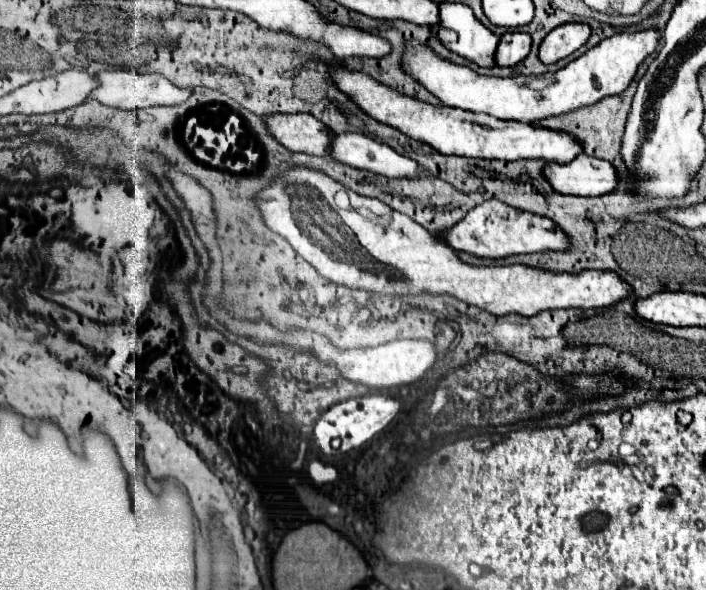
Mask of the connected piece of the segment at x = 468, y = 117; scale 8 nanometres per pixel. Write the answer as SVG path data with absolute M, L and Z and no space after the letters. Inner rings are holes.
M344 69L334 71L334 83L340 91L348 93L358 107L372 115L380 123L388 123L398 131L410 135L412 139L430 143L436 151L444 155L460 155L460 157L482 157L482 159L542 159L554 163L570 163L584 147L570 133L554 131L546 127L534 127L520 121L498 121L488 115L472 115L472 111L456 109L456 107L434 107L428 103L420 103L416 99L408 99L382 83L376 83L372 77L364 73L350 73Z

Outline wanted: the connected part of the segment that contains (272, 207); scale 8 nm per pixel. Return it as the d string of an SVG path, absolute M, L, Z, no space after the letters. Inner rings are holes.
M294 167L288 173L282 173L272 187L264 189L258 195L258 203L264 215L266 225L280 233L288 243L294 247L294 251L304 257L320 275L324 275L328 281L350 287L350 289L362 289L372 295L416 295L416 293L430 293L430 295L452 295L468 305L476 305L492 315L508 315L518 313L524 317L532 317L546 309L604 309L620 303L626 297L634 295L634 289L630 283L626 283L618 273L614 271L580 271L580 273L556 273L556 271L544 271L528 265L504 265L504 267L476 267L470 263L464 263L458 253L434 233L424 229L422 225L416 225L410 217L390 209L388 205L380 203L378 199L370 199L364 195L358 195L354 191L348 191L328 175L304 167ZM338 197L348 197L348 205L342 205Z

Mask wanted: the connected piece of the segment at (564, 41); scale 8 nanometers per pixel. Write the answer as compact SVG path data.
M566 23L556 29L552 29L538 51L538 59L546 65L556 63L568 55L572 55L576 49L580 49L590 37L590 27L586 23Z

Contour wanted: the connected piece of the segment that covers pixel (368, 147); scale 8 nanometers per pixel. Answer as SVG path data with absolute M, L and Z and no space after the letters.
M340 133L332 139L332 159L346 163L356 169L372 171L376 175L384 175L388 179L418 179L424 173L420 171L420 165L396 153L386 143L378 143L372 137L360 135L360 133Z

